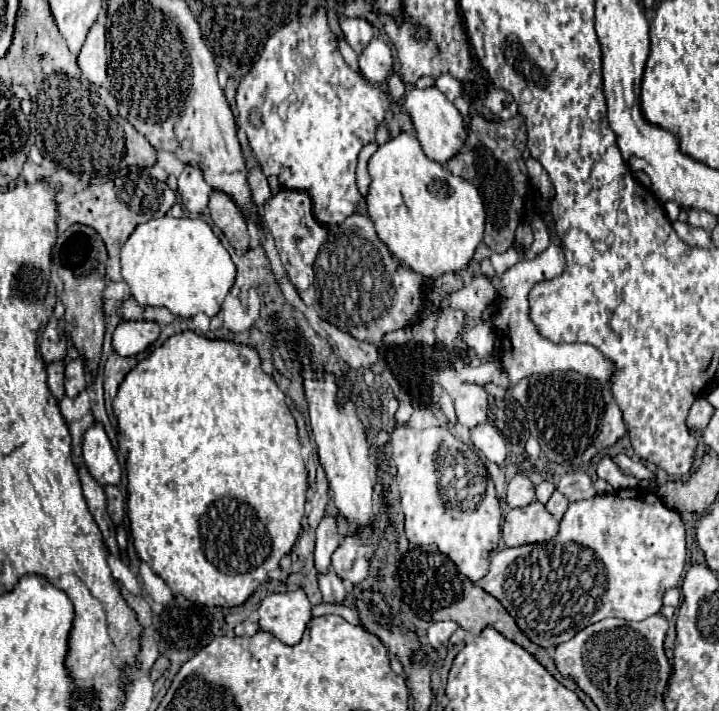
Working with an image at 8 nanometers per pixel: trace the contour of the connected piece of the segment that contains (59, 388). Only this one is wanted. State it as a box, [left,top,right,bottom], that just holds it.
[47,360,65,400]

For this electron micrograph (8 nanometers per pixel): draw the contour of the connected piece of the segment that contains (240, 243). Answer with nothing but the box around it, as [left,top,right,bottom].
[209,192,249,252]

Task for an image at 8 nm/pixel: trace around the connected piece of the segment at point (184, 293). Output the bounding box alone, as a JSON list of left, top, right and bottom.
[121,216,235,318]

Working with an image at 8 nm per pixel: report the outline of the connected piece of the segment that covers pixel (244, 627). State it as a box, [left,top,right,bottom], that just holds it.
[235,620,259,636]

